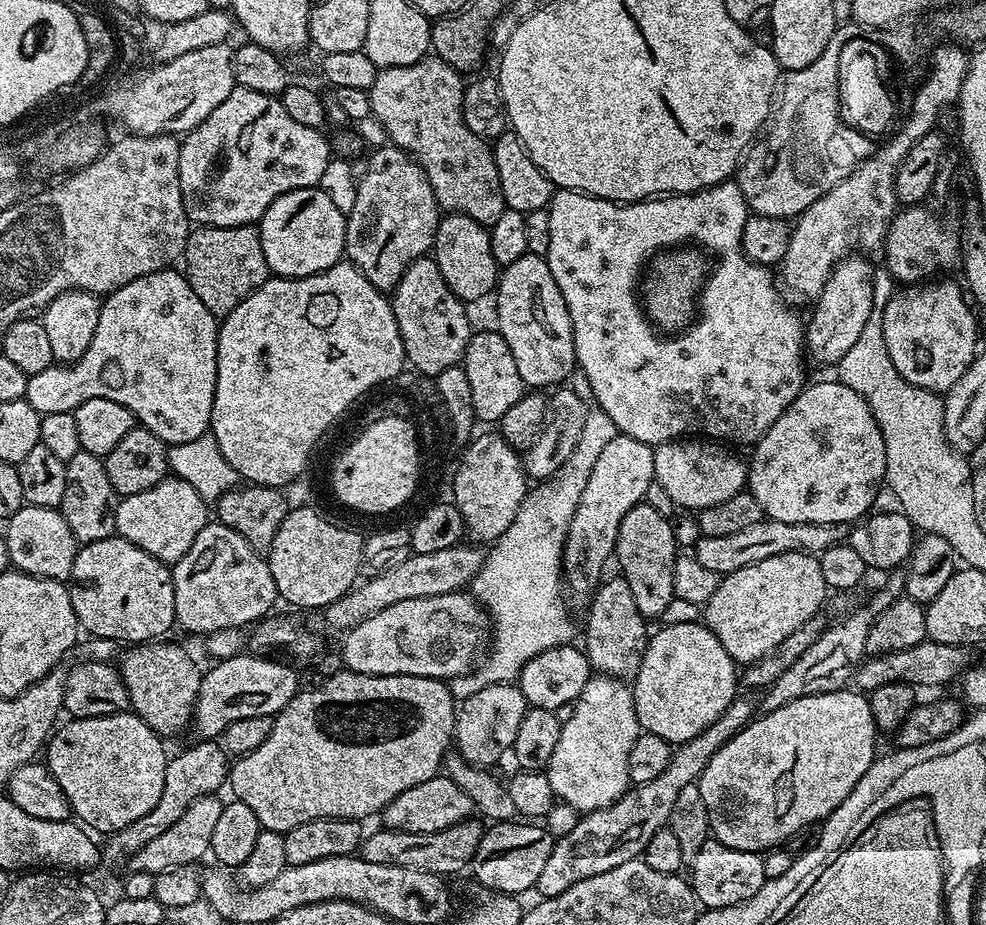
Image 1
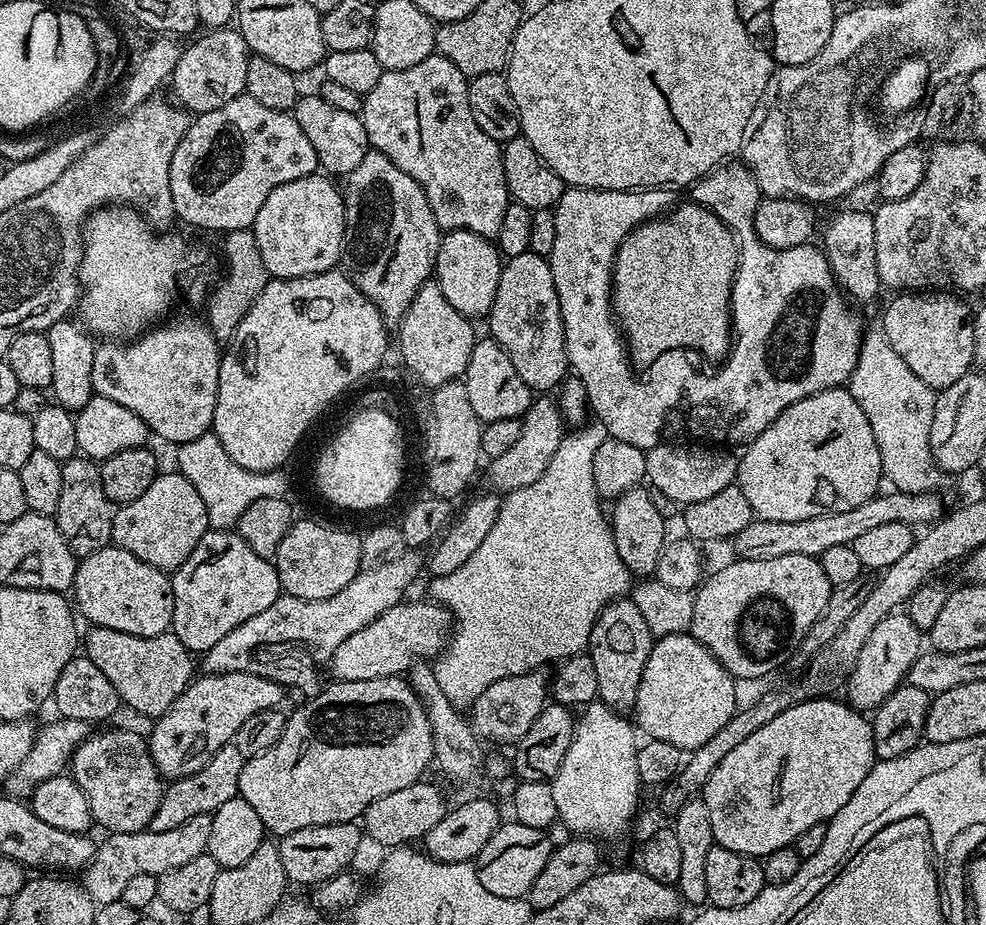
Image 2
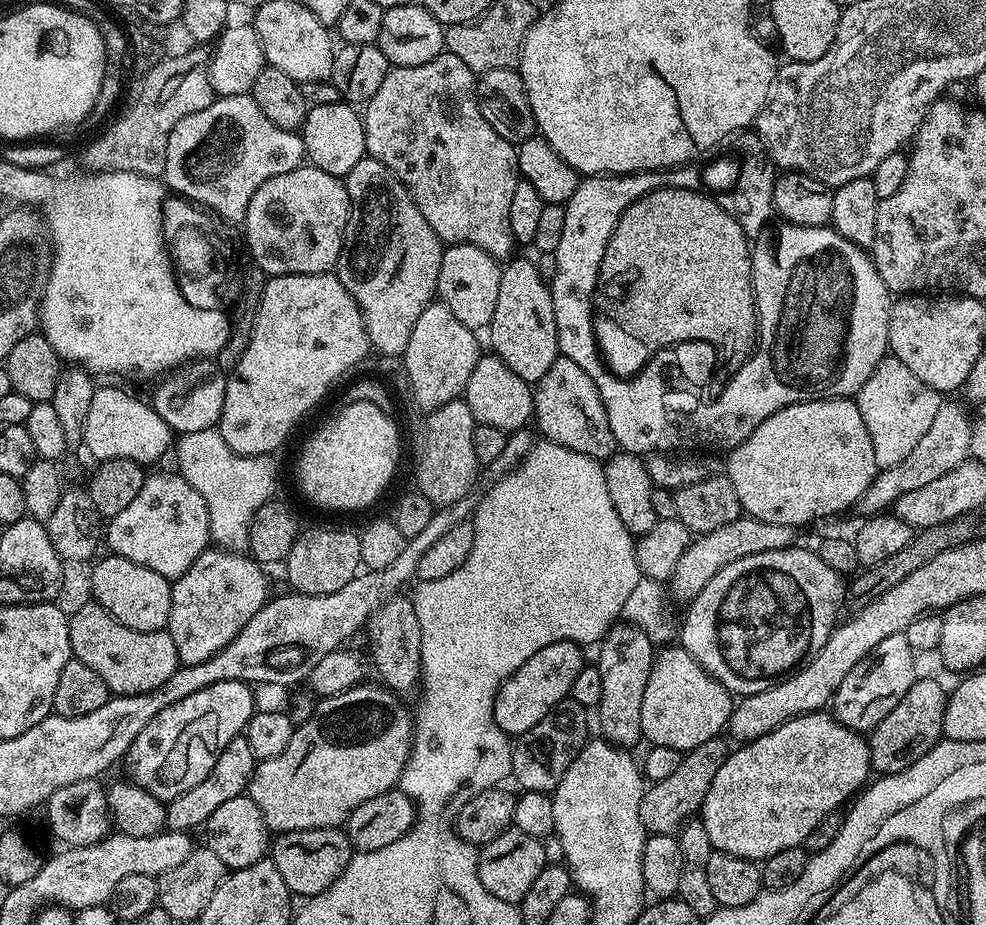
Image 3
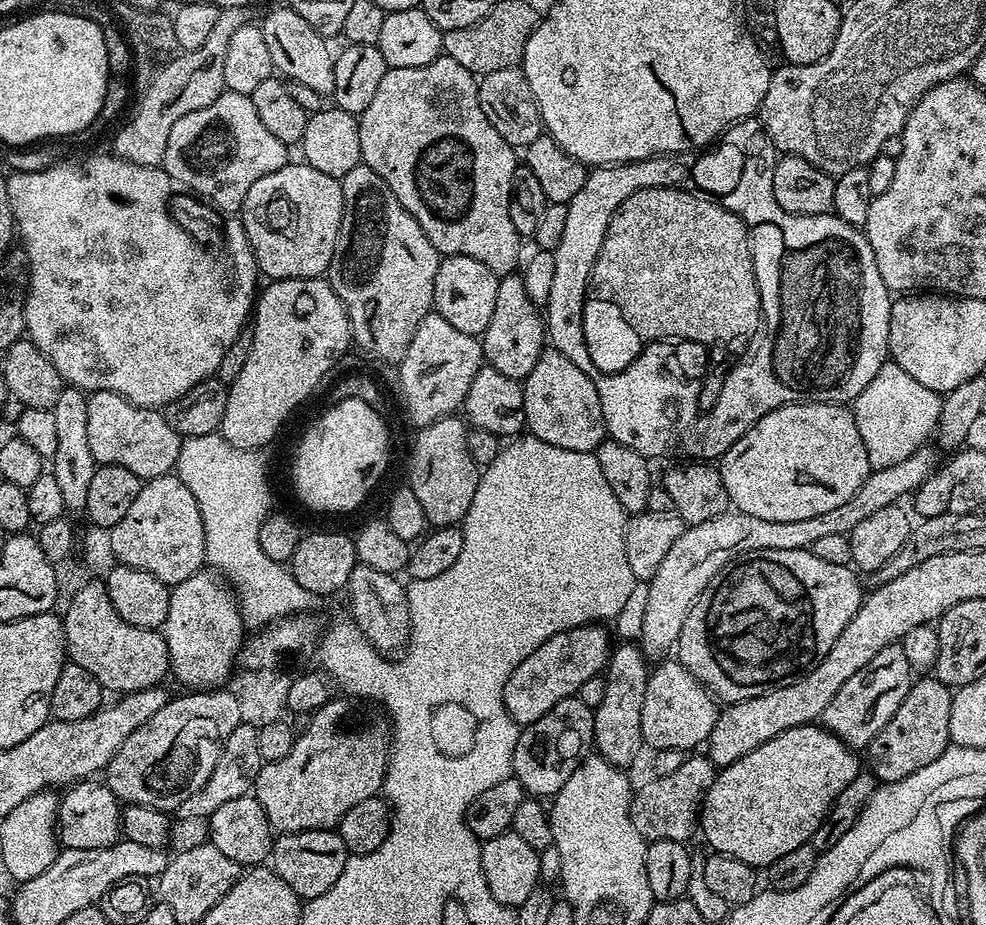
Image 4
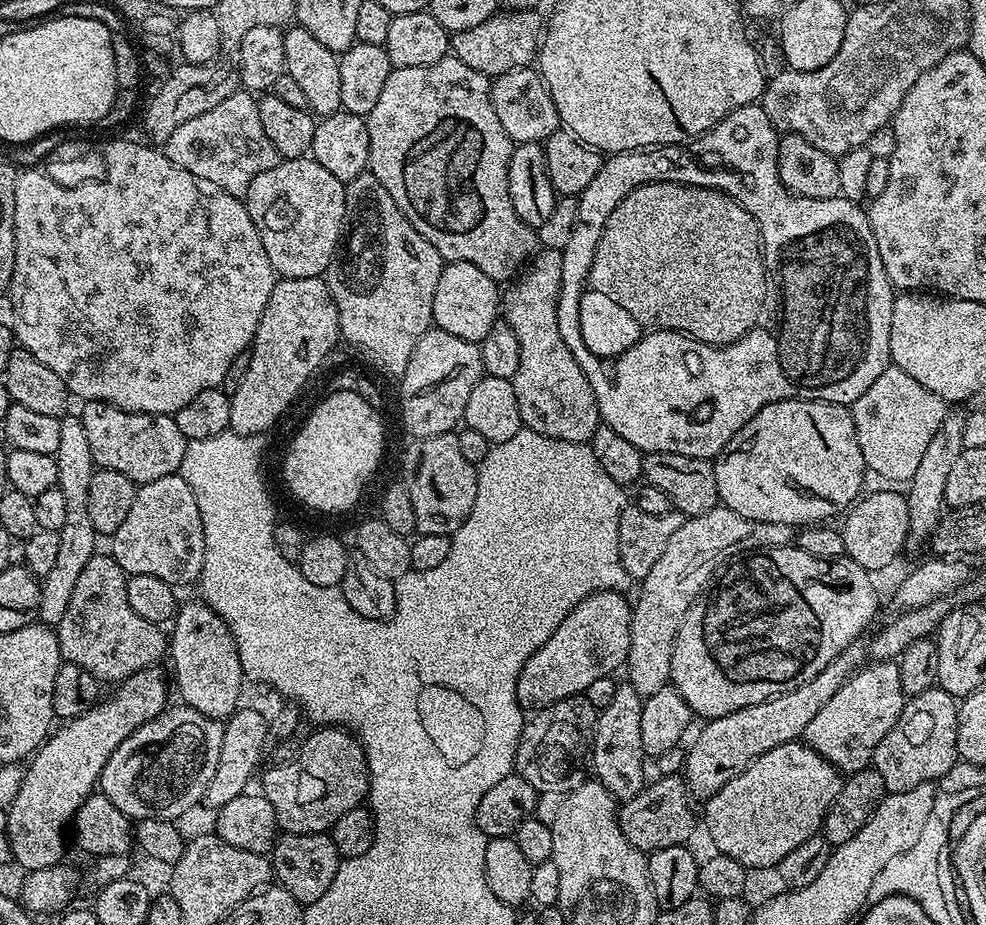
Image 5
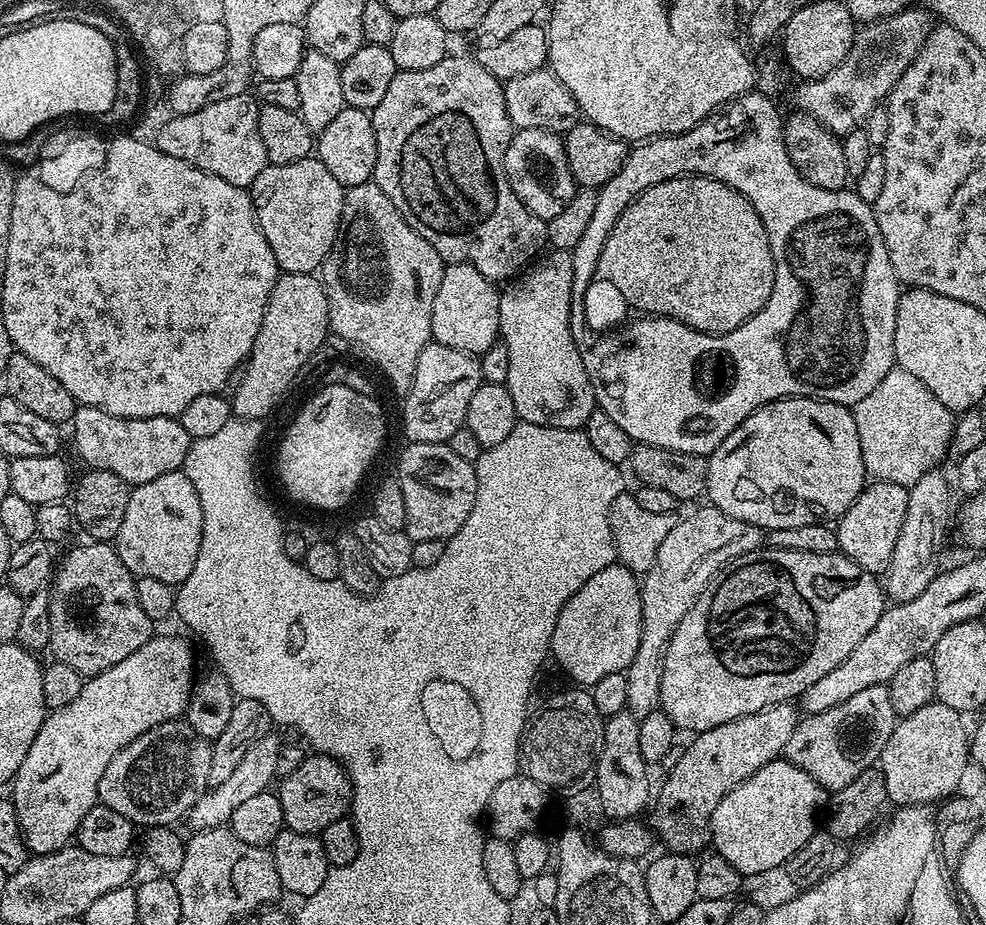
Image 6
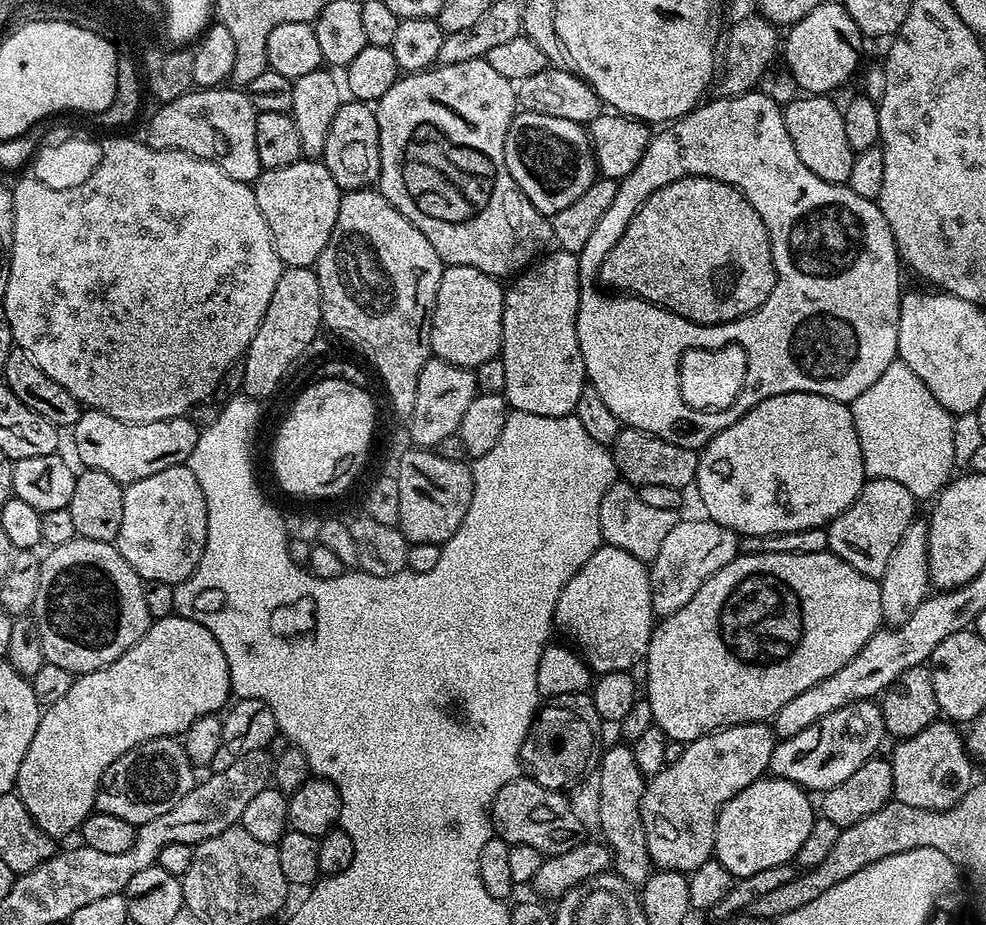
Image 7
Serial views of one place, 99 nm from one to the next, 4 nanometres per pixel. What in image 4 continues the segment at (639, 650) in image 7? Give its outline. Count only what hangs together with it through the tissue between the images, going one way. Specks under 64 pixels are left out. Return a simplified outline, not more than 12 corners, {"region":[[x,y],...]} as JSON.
{"region":[[604,626],[554,634],[504,687],[515,724],[538,722],[610,655]]}

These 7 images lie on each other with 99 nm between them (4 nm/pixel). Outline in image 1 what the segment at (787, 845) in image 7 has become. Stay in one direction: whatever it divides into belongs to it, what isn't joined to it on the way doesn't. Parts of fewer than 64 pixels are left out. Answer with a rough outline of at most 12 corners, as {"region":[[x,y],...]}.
{"region":[[868,696],[757,715],[706,762],[711,835],[764,854],[870,770]]}

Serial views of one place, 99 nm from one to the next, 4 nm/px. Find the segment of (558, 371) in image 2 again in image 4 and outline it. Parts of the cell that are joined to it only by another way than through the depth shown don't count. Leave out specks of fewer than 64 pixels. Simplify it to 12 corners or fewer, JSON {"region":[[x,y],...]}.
{"region":[[520,274],[499,277],[484,364],[524,381],[546,347]]}

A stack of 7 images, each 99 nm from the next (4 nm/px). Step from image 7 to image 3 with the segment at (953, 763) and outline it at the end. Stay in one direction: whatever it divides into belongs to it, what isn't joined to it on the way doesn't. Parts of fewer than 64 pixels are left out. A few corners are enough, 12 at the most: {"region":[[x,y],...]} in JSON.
{"region":[[917,678],[867,737],[873,769],[901,772],[939,744],[948,692]]}

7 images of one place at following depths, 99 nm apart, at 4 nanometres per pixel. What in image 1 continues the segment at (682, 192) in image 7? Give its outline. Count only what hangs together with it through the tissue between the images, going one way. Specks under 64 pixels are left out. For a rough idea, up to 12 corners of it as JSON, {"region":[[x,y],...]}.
{"region":[[696,246],[657,252],[642,284],[661,333],[693,323],[710,272]]}

